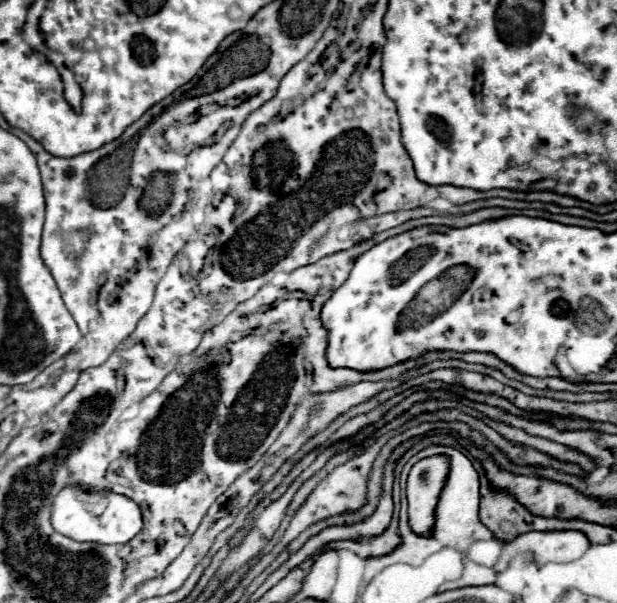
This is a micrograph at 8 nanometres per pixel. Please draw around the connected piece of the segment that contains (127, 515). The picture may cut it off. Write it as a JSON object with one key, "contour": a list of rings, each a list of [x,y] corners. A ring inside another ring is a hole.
{"contour":[[[70,486],[62,489],[54,499],[52,525],[54,529],[60,527],[64,535],[76,541],[112,545],[130,541],[140,531],[140,527],[143,527],[143,520],[138,505],[124,495],[109,491],[87,492],[78,486]]]}

